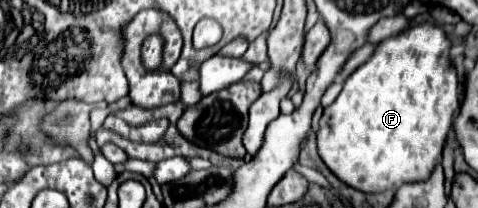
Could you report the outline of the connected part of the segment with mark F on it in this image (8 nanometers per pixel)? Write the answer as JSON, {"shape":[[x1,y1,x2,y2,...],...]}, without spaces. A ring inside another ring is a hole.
{"shape":[[423,22,423,24,417,24,417,26,411,26,403,32,399,32,397,36,389,36,385,38,373,52,373,56,361,64,343,84,343,90,341,94,337,96,337,100,327,106,323,110,323,116,321,116,321,122,319,122,319,132,317,132,317,146,319,146,319,156,323,158,323,162,331,168,331,172,343,180,345,184,357,188,357,190,363,190,363,192,383,192,383,190,389,190,389,188,395,188,399,186,401,182,421,182,423,178,427,178,431,172,433,172,433,166,439,162,441,158,441,150,443,150,443,144,445,144,445,138,447,138,447,132,451,128,451,122,453,122,453,112,457,110,459,106,459,84,457,84,457,76,453,72,453,66,451,66,451,40,449,36,445,34,443,26,439,24,431,24,431,22]]}

